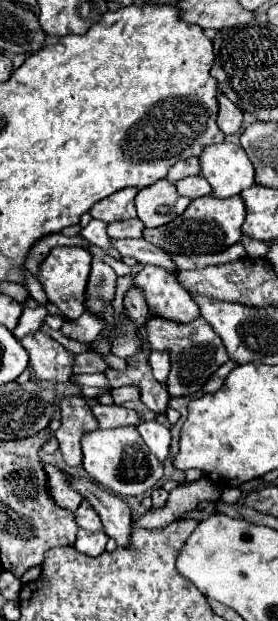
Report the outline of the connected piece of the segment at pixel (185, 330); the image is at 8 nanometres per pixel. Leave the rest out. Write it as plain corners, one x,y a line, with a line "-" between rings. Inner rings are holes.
149,318
147,334
151,342
151,350
169,352
171,358
171,374
167,380
167,390
171,396
191,396
201,390
203,382
229,360
229,354
219,338
219,334
203,320
191,322
171,322
163,318

